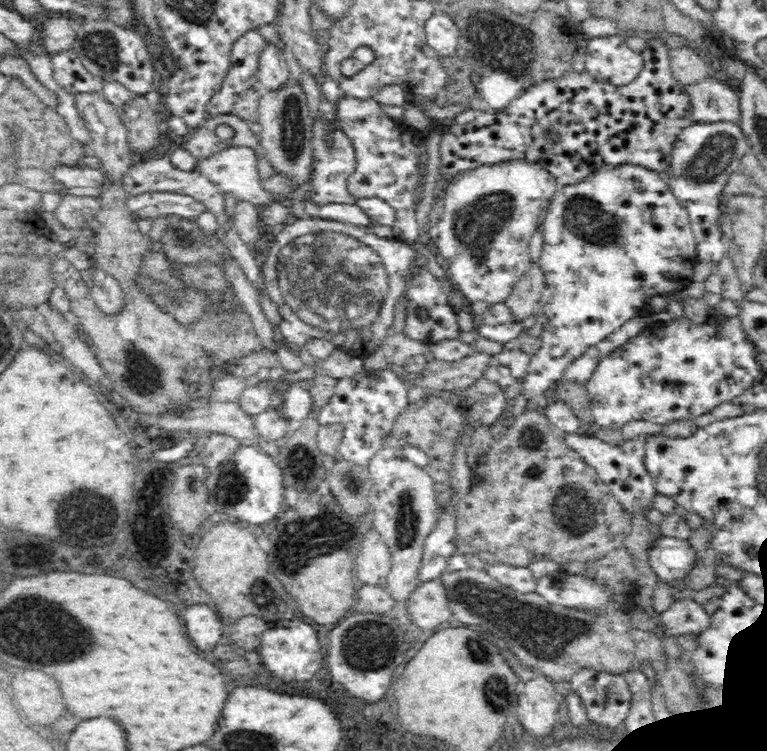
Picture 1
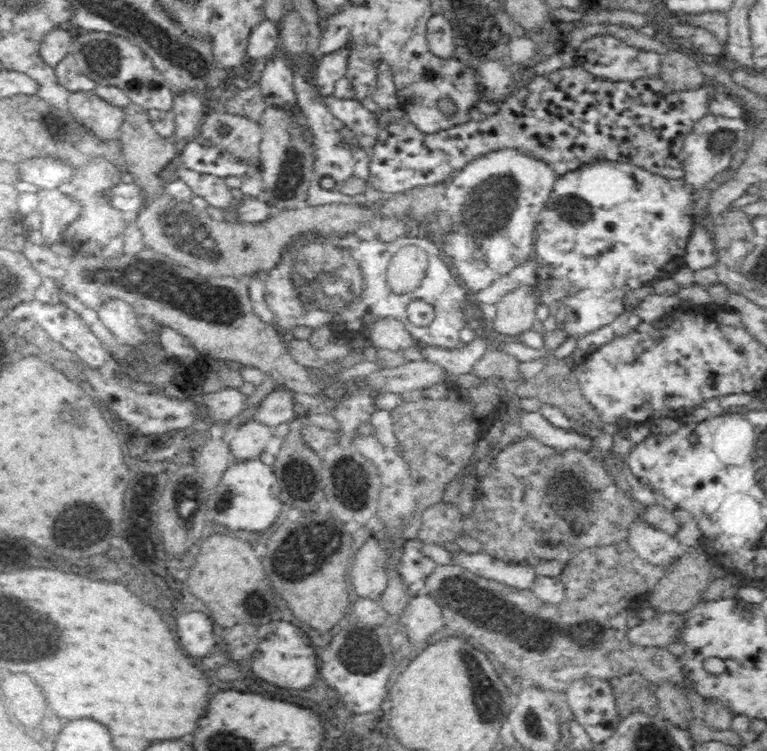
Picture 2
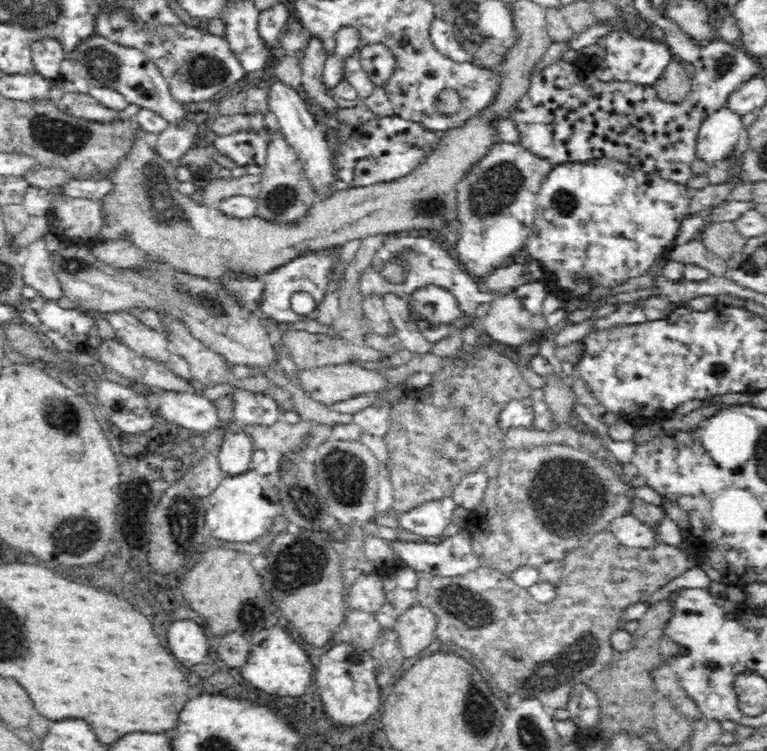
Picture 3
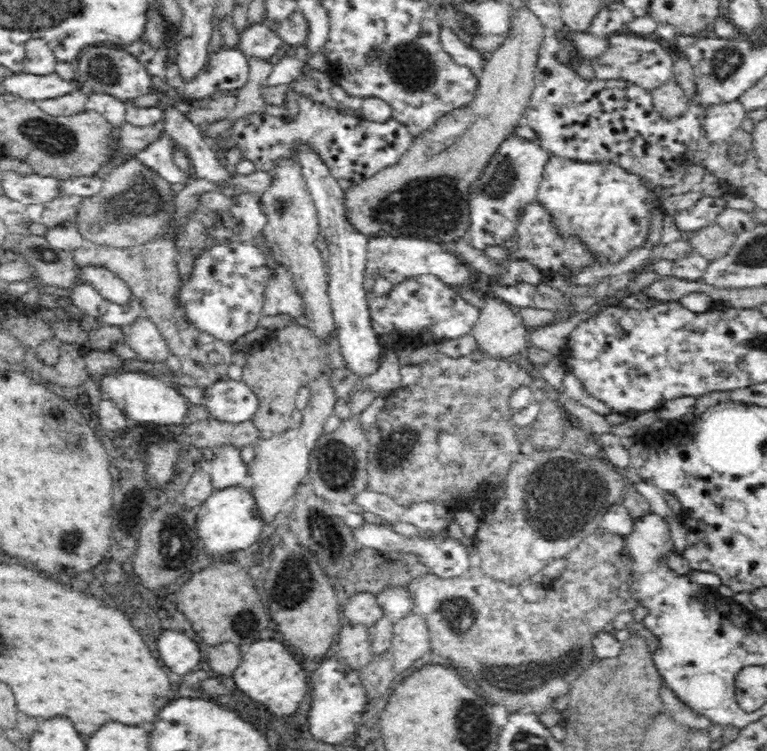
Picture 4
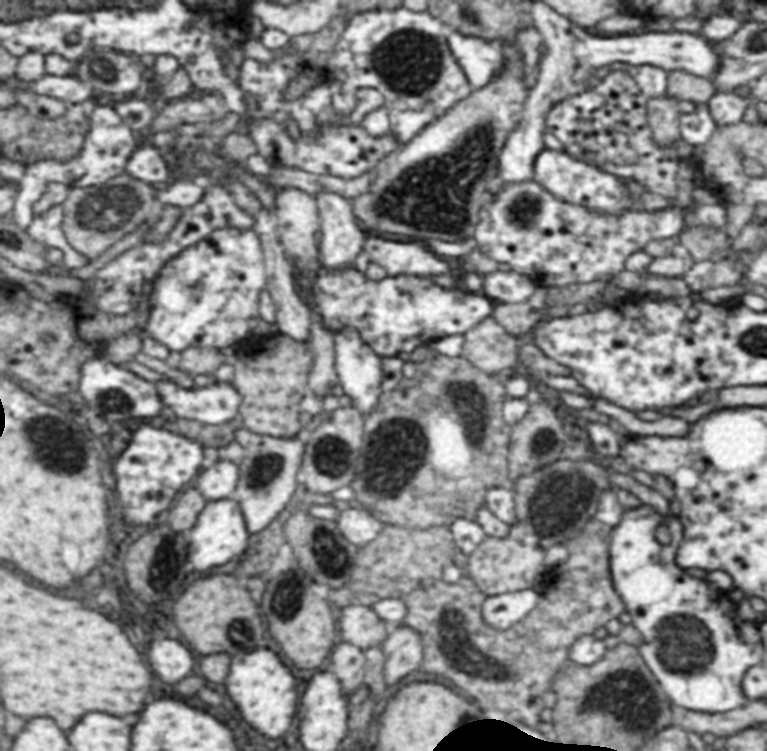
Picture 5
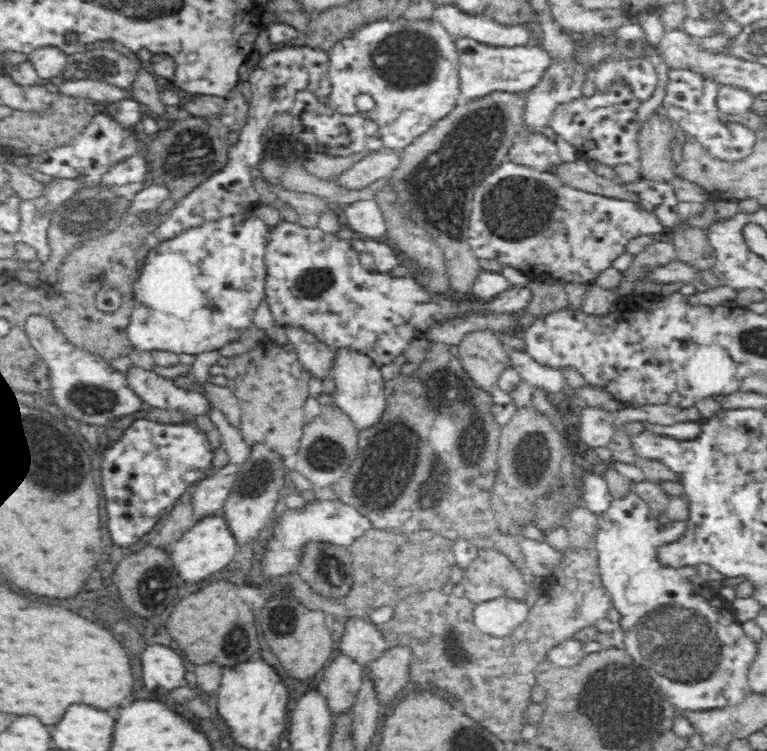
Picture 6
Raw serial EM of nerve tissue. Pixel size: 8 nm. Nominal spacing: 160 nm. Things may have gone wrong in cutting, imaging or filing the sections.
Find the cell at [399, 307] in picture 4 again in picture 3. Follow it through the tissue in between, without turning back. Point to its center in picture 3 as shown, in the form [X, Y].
[438, 305]

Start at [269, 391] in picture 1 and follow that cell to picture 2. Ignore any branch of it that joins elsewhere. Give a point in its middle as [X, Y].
[228, 403]

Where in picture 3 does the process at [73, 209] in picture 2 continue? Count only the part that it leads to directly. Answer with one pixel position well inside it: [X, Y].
[38, 272]

